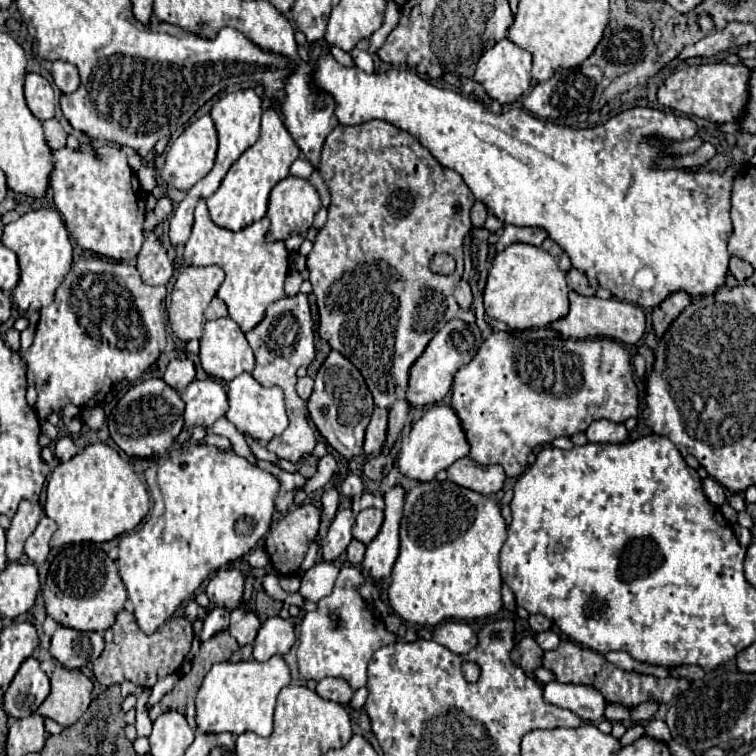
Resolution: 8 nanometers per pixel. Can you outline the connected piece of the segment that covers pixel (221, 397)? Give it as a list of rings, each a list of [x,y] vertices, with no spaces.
[[[215,378],[193,380],[181,394],[185,400],[185,426],[211,426],[215,420],[225,416],[227,390]]]

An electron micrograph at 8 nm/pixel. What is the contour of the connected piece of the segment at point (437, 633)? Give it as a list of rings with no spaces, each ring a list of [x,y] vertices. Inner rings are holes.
[[[447,620],[439,628],[435,628],[433,640],[455,654],[467,654],[473,648],[473,644],[477,644],[477,636],[471,630],[471,626],[457,620]]]

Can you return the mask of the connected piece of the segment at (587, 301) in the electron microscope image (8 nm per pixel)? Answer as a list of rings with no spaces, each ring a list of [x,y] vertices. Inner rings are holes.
[[[569,292],[569,302],[571,302],[571,310],[565,318],[553,322],[553,330],[557,330],[563,338],[595,338],[595,336],[605,336],[605,338],[613,338],[619,340],[623,344],[637,344],[639,338],[643,336],[647,322],[645,322],[645,314],[639,306],[617,300],[617,298],[595,298],[595,296],[581,296],[577,292]]]

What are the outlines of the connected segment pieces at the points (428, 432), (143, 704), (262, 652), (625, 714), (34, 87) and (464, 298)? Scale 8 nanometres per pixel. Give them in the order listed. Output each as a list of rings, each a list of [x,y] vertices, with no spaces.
[[[437,404],[429,408],[411,428],[407,440],[403,442],[403,448],[399,452],[399,470],[411,480],[433,480],[439,470],[449,468],[455,460],[469,454],[469,442],[465,438],[461,420],[453,406],[449,404]]]
[[[141,692],[139,700],[137,700],[137,720],[135,720],[135,728],[137,728],[137,736],[149,736],[151,734],[151,718],[147,716],[147,700],[149,700],[149,692]]]
[[[279,616],[267,618],[261,624],[257,638],[253,642],[253,658],[265,662],[275,654],[287,654],[293,644],[295,644],[293,624]]]
[[[607,704],[604,716],[607,720],[614,722],[623,722],[630,719],[631,709],[619,704]]]
[[[29,72],[25,78],[25,100],[29,110],[33,112],[35,118],[49,120],[53,118],[55,106],[53,106],[53,88],[51,84],[35,72]]]
[[[461,280],[455,288],[455,300],[457,304],[463,308],[463,310],[469,310],[471,308],[471,302],[473,302],[473,294],[471,294],[471,288],[465,280]]]

